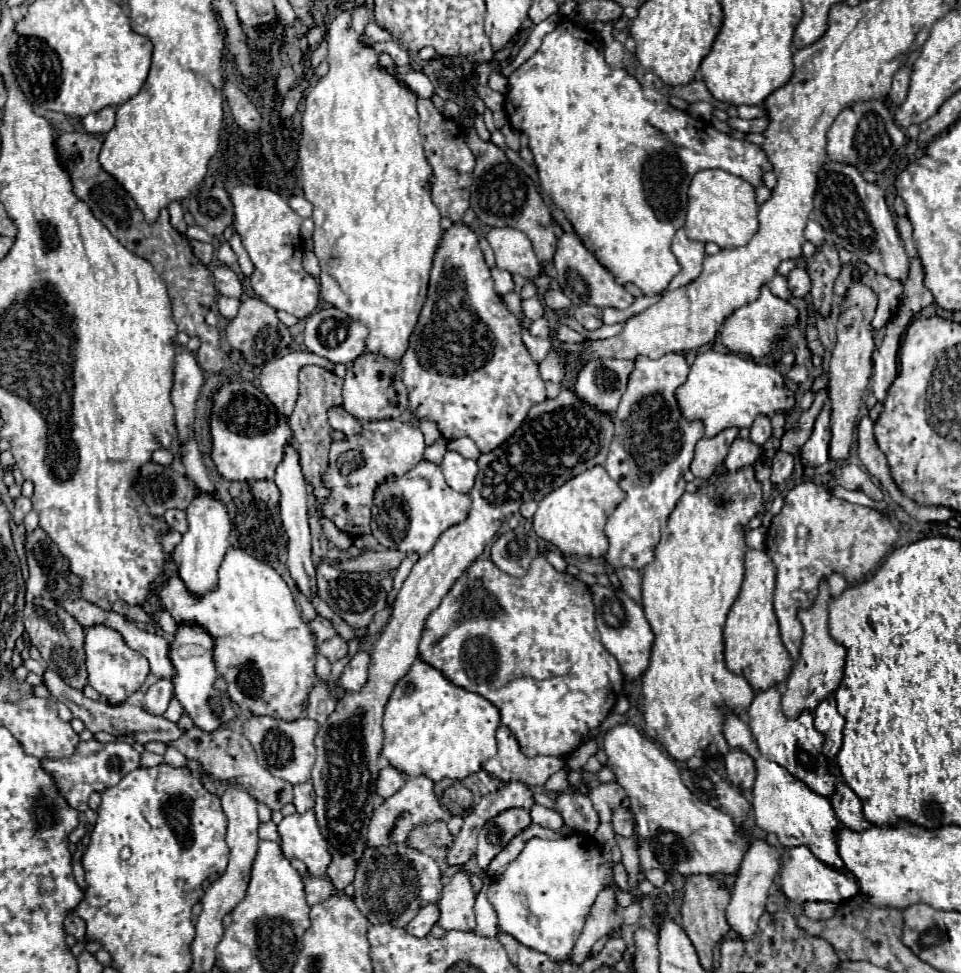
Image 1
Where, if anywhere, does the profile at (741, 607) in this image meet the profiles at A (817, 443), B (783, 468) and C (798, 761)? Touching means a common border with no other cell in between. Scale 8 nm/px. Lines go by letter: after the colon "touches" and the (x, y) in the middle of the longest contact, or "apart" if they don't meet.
A: apart
B: apart
C: touches (768, 687)

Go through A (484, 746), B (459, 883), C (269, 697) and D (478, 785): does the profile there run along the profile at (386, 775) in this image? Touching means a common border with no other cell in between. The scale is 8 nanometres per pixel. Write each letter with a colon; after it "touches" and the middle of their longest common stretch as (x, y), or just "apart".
A: touches (396, 769)
B: apart
C: apart
D: apart

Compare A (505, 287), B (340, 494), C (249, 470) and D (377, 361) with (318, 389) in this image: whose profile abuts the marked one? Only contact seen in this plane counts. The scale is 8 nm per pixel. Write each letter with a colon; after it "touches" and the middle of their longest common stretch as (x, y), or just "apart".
A: apart
B: touches (324, 472)
C: touches (289, 427)
D: touches (341, 392)

